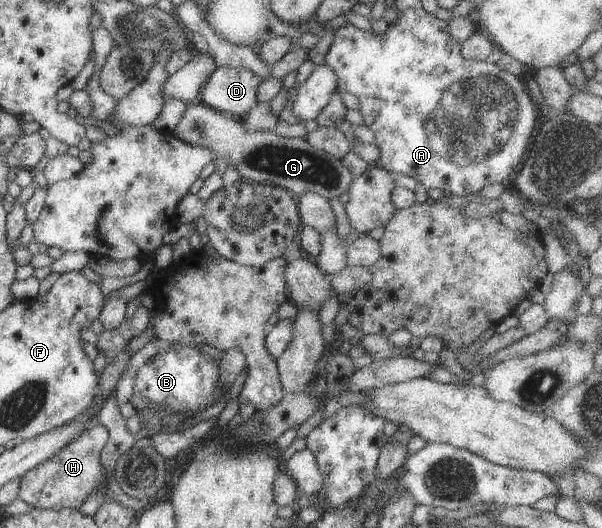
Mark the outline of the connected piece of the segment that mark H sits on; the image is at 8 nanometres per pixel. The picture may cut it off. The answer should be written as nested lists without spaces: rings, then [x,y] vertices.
[[[101,424],[84,430],[57,453],[21,476],[18,498],[32,508],[60,510],[79,509],[86,497],[96,489],[106,489],[107,494],[110,494],[100,462],[101,450],[108,437],[109,432]]]

